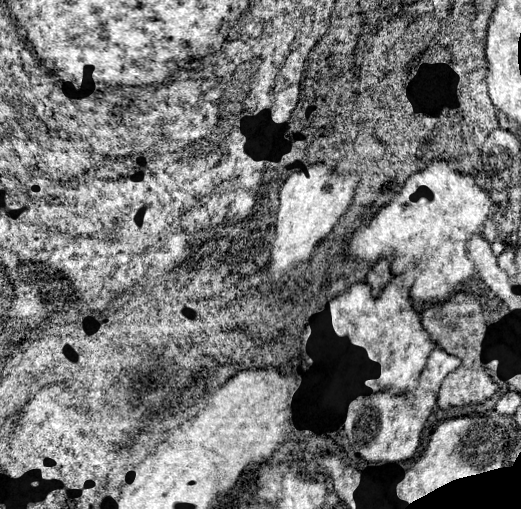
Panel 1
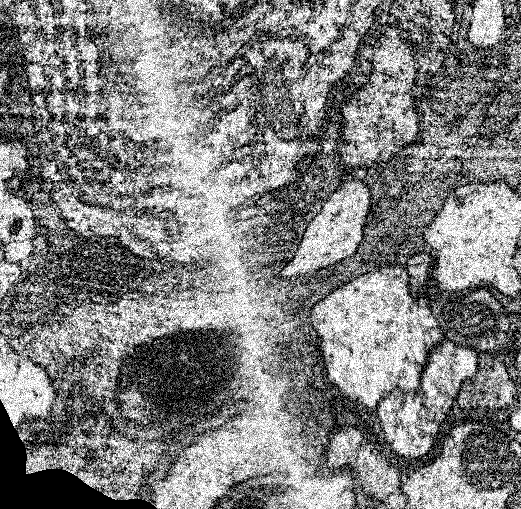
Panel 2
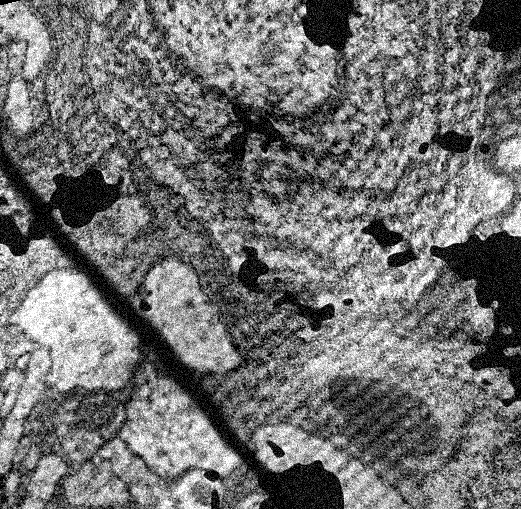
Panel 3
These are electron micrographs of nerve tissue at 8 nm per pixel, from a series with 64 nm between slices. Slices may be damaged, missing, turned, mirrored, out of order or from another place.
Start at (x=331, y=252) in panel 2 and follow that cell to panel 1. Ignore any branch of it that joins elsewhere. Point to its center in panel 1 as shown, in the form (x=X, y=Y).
(x=310, y=202)

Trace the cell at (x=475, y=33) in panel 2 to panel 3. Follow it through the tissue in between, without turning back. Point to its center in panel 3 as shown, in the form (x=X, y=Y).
(x=16, y=105)

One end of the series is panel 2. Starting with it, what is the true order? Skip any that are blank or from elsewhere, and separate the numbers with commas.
2, 3, 1

